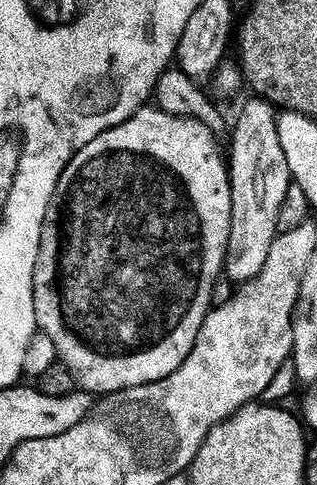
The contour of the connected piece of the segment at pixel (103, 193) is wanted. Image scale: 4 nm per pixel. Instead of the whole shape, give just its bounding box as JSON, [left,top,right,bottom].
[33,105,231,397]

